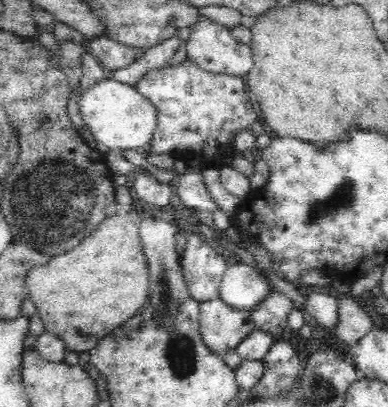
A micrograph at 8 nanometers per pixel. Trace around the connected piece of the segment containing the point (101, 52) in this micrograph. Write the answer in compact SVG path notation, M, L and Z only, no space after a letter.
M105 34L91 38L90 46L92 54L100 62L100 65L110 71L125 68L129 64L133 64L137 56L142 55L137 47L109 39Z

